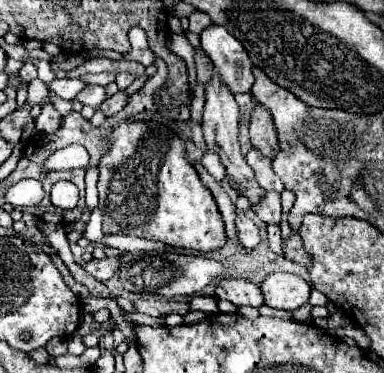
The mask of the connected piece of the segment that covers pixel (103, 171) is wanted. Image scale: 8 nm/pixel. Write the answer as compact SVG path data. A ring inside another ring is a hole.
M121 121L105 139L109 149L99 161L97 181L105 235L135 235L203 253L227 243L215 199L189 163L185 143L177 133L163 123Z

